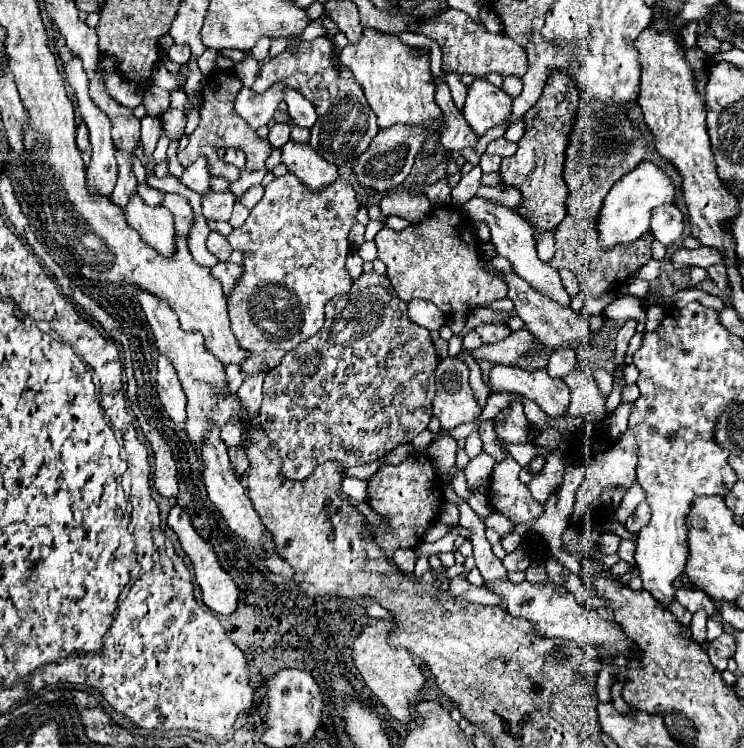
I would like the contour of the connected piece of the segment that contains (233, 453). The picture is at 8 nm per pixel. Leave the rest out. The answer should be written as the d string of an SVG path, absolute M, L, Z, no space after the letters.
M242 446L230 448L230 450L228 450L228 456L230 456L230 464L236 468L236 470L234 470L236 478L242 478L242 474L244 474L246 468L248 468L248 464L246 464L246 454L244 454Z

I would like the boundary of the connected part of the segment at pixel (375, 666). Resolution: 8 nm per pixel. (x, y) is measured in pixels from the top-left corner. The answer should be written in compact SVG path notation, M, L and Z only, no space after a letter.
M386 619L372 620L362 628L358 638L354 638L352 644L352 660L358 668L364 684L378 696L378 700L388 708L390 716L394 716L400 722L410 722L412 718L412 700L424 686L424 676L418 666L414 666L413 660L407 650L397 649L386 642L388 632L392 630L392 622Z

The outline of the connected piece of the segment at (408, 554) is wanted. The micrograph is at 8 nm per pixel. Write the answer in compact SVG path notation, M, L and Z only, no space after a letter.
M396 550L394 562L398 564L398 570L404 574L411 575L416 564L416 554L414 550Z

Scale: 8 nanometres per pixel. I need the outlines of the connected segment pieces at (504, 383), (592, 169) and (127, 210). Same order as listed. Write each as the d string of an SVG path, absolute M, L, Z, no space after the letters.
M494 366L490 370L490 388L498 392L516 392L536 402L548 418L566 416L570 404L568 386L542 370L524 370L518 366Z
M588 100L588 108L582 108L574 120L562 174L570 194L566 198L566 218L554 230L556 256L550 266L572 270L580 282L580 288L592 296L618 290L632 270L640 268L652 258L652 234L646 234L632 244L620 244L610 252L602 252L602 248L598 248L598 234L594 234L594 220L598 218L598 208L602 206L606 192L612 188L614 180L620 180L626 172L630 172L630 168L636 168L638 162L642 162L640 156L646 156L646 152L648 148L644 146L644 138L632 126L630 118L626 118L622 112L614 114L596 100Z
M132 194L122 208L126 224L130 224L146 244L162 256L172 256L174 250L174 220L164 206L148 206L138 194Z

